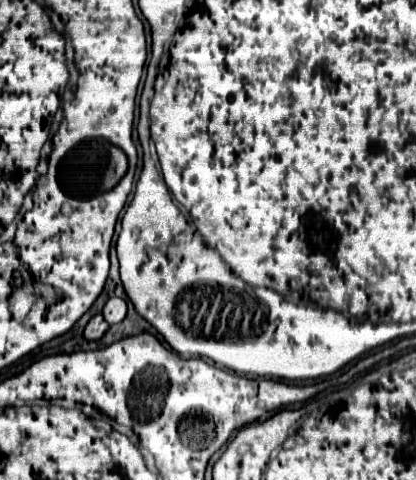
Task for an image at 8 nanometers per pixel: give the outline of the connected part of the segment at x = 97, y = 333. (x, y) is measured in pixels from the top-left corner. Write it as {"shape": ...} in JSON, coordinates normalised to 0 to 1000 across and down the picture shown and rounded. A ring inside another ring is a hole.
{"shape":[[[226,656],[226,660],[216,665],[216,673],[207,677],[207,685],[202,685],[202,702],[216,706],[216,710],[231,710],[231,706],[240,706],[255,690],[260,690],[260,673],[250,669],[250,660],[245,660],[245,656]]]}

